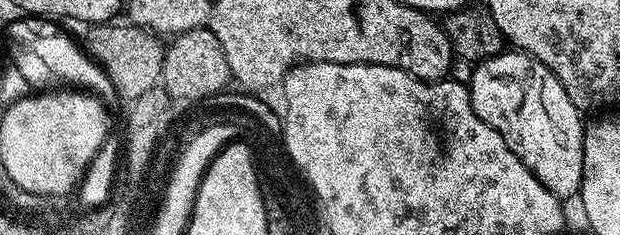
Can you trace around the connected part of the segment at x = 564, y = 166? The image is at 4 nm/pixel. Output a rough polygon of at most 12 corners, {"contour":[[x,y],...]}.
{"contour":[[528,53],[475,66],[472,106],[555,197],[582,183],[581,110]]}

